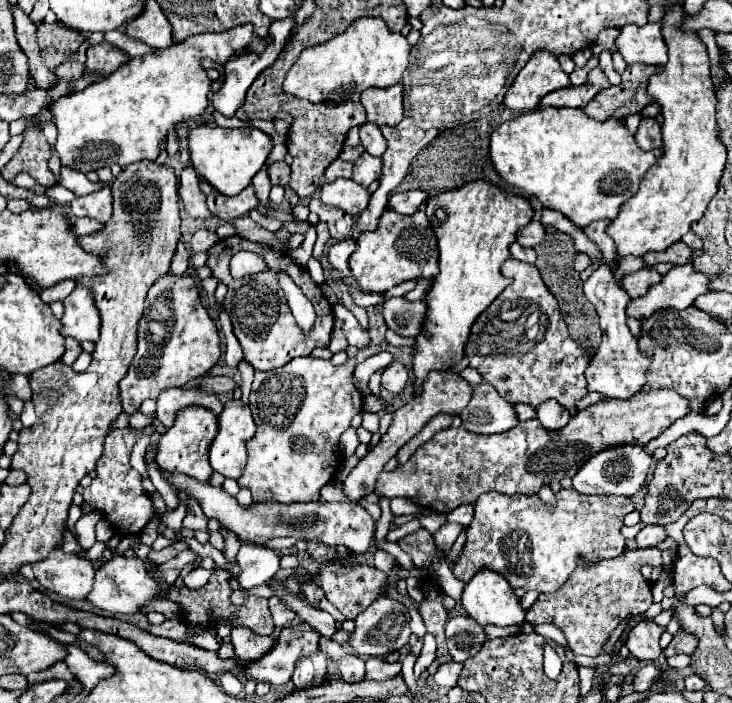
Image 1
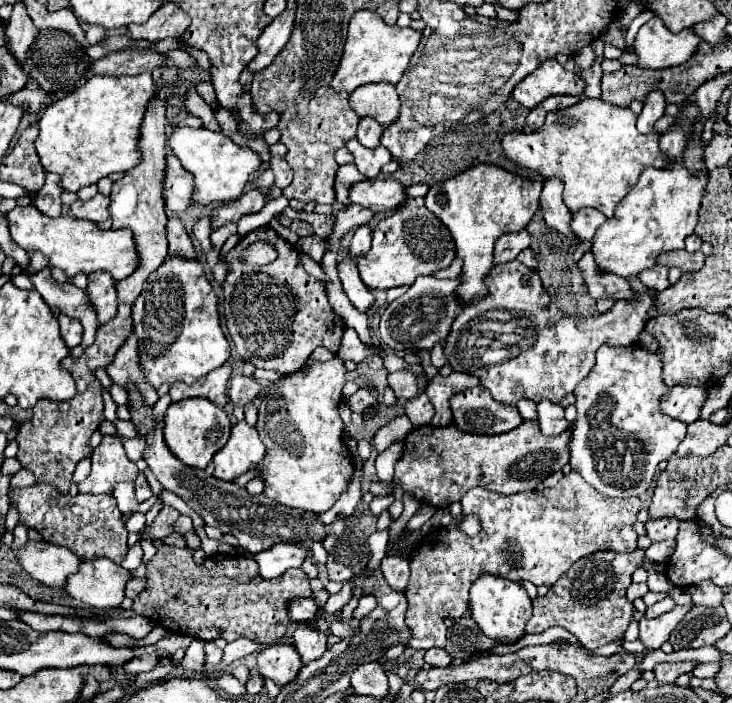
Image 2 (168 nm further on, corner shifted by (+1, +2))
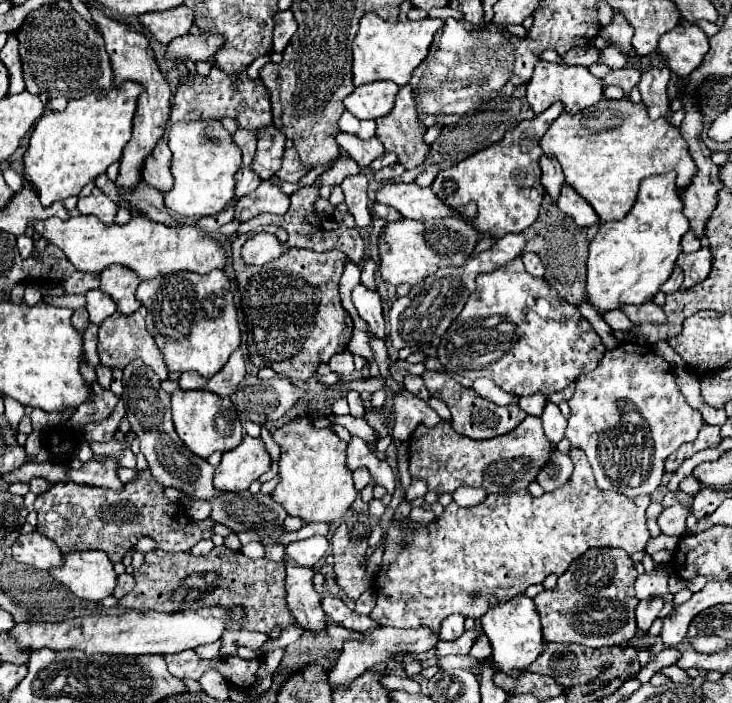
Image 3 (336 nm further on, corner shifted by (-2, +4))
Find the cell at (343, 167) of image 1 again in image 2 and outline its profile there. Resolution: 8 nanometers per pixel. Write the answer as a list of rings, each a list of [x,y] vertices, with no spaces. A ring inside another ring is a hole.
[[[354,163],[350,165],[342,165],[338,169],[338,175],[336,175],[336,201],[340,205],[350,205],[350,199],[348,199],[348,191],[350,191],[350,185],[358,183],[358,181],[364,181],[362,173],[356,169]]]

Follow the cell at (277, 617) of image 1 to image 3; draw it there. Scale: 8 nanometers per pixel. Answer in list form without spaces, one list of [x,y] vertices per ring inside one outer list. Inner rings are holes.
[[[325,597],[321,601],[321,607],[325,611],[325,615],[345,627],[345,629],[351,629],[351,631],[365,631],[369,627],[377,627],[377,623],[373,623],[373,619],[369,619],[367,615],[357,615],[355,611],[351,611],[339,597]]]

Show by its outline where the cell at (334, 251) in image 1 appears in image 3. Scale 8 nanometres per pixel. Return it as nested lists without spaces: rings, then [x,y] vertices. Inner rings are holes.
[[[359,283],[357,287],[353,287],[351,295],[353,295],[353,305],[357,307],[359,315],[369,323],[369,331],[375,333],[377,337],[385,337],[385,323],[383,323],[379,293]]]

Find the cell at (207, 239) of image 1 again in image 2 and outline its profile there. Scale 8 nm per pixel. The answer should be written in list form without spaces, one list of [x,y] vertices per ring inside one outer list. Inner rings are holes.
[[[226,223],[226,225],[218,227],[218,229],[214,229],[214,231],[212,231],[212,235],[210,235],[212,247],[220,251],[220,249],[222,249],[222,245],[224,245],[224,241],[226,241],[230,235],[234,235],[234,233],[236,233],[236,225],[234,225],[234,223]]]

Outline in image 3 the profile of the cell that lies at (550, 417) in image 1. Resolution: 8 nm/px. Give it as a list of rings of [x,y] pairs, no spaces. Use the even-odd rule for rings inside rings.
[[[547,401],[545,411],[541,415],[541,421],[543,421],[543,431],[545,431],[547,439],[557,445],[563,439],[563,433],[565,433],[565,427],[567,427],[567,419],[561,415],[559,407],[555,403]]]

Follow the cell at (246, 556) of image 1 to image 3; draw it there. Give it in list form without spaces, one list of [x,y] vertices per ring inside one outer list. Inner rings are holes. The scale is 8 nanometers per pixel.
[[[321,535],[303,539],[303,541],[293,541],[285,547],[285,561],[289,559],[301,567],[313,567],[323,559],[327,549],[329,549],[329,541],[327,537],[321,537]]]

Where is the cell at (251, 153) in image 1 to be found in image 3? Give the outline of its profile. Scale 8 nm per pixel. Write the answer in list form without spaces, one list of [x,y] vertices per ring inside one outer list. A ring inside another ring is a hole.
[[[201,119],[171,125],[167,139],[173,153],[171,173],[175,177],[175,185],[165,195],[165,205],[173,213],[181,213],[185,217],[205,217],[223,211],[235,197],[235,175],[241,169],[241,151],[235,147],[231,135],[217,121],[209,121],[209,127],[205,129],[205,121]]]

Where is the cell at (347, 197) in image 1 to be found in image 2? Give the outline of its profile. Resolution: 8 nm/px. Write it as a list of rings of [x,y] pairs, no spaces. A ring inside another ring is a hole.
[[[366,179],[358,185],[352,185],[350,201],[384,215],[406,205],[408,195],[406,187],[396,179]]]

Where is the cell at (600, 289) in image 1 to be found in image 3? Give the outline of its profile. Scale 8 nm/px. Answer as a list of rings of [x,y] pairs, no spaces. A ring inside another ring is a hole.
[[[637,343],[617,345],[603,355],[595,371],[581,375],[575,381],[575,393],[569,399],[569,407],[571,417],[565,439],[587,455],[599,489],[617,491],[627,497],[653,493],[663,479],[665,459],[683,443],[693,441],[703,425],[701,413],[689,407],[683,393],[677,389],[671,365],[661,355],[655,355],[649,347]]]

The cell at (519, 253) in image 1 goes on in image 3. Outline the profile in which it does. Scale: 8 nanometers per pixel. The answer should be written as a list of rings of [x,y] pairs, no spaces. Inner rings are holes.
[[[523,253],[521,259],[523,259],[525,269],[527,269],[531,275],[535,275],[535,277],[543,277],[543,271],[545,271],[545,269],[543,269],[541,259],[539,259],[535,253]]]

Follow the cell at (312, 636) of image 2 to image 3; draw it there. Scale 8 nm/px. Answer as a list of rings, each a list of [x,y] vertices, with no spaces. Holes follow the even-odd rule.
[[[285,563],[287,567],[287,607],[293,613],[299,627],[311,635],[319,635],[325,625],[325,613],[321,611],[321,597],[313,589],[313,571],[309,567],[297,567],[295,563]]]

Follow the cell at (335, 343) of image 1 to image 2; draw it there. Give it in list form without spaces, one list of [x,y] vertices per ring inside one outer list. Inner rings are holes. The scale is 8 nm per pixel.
[[[346,329],[344,337],[342,337],[342,345],[338,349],[338,357],[342,357],[344,361],[354,361],[354,363],[362,363],[366,357],[377,355],[377,349],[366,349],[366,345],[358,339],[354,329]]]

